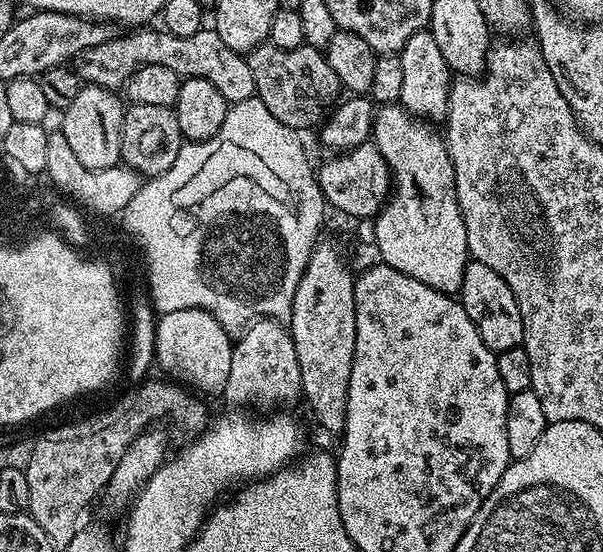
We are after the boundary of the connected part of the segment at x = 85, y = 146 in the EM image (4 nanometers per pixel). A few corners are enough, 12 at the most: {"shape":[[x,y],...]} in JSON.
{"shape":[[85,83],[59,130],[87,168],[121,161],[126,106]]}

